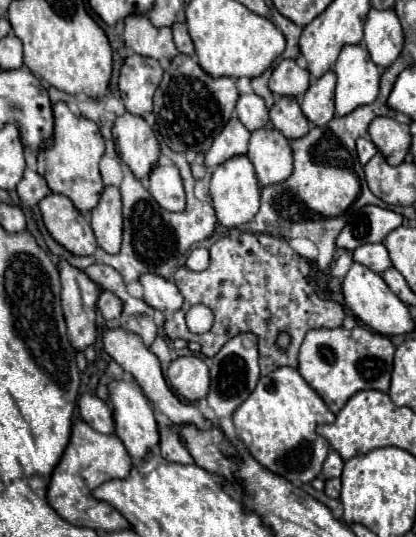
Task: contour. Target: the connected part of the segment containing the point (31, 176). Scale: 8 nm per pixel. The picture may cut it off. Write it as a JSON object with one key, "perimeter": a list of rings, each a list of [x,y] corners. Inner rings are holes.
{"perimeter":[[[34,170],[24,172],[24,178],[20,180],[16,190],[18,190],[22,206],[36,206],[44,196],[50,194],[50,188],[48,188],[46,180]]]}

